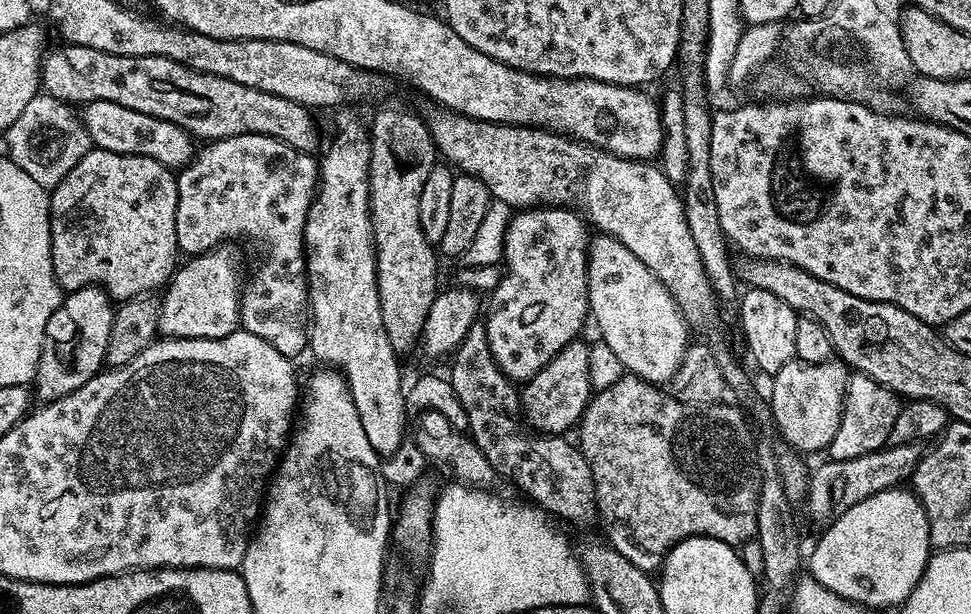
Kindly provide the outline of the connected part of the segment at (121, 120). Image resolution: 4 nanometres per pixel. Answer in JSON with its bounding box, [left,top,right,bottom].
[82,100,194,170]

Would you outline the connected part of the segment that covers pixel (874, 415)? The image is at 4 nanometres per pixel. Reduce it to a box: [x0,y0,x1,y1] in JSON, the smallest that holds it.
[826,374,902,460]

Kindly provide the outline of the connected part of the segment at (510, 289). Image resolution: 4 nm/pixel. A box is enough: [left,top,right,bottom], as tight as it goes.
[486,206,589,382]

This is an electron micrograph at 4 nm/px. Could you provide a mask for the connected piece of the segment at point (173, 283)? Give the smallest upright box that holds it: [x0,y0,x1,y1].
[156,254,238,340]

